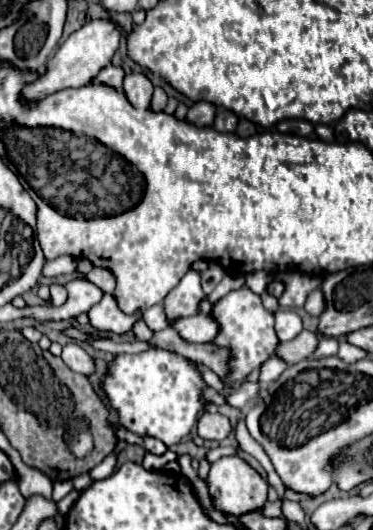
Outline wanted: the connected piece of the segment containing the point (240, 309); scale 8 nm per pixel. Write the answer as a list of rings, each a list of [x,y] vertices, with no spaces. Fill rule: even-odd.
[[[242,287],[242,289],[230,291],[226,297],[222,297],[214,305],[212,317],[220,325],[220,333],[214,339],[214,343],[220,345],[220,347],[228,347],[230,355],[232,355],[232,361],[230,361],[232,371],[222,381],[240,383],[248,377],[250,371],[258,369],[274,353],[274,349],[278,345],[278,337],[276,337],[276,331],[274,331],[274,315],[264,309],[260,295],[256,295],[248,287]]]

